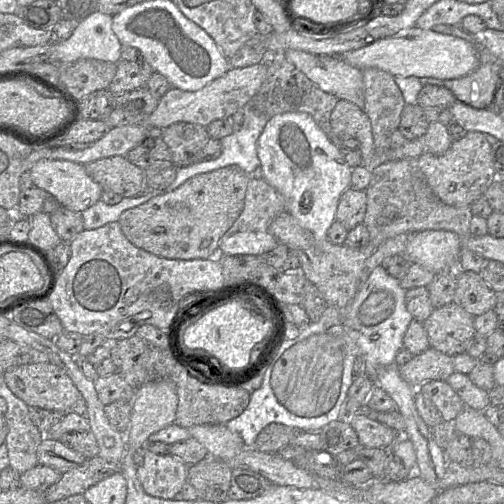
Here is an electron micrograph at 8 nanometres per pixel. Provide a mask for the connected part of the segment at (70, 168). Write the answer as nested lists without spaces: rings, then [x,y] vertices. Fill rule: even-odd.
[[[41,159],[29,172],[35,187],[55,197],[61,207],[70,211],[82,213],[101,200],[103,189],[87,173],[85,165],[67,160]]]

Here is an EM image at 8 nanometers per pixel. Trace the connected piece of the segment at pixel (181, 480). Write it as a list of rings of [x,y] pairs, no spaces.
[[[146,449],[144,461],[137,468],[143,490],[156,498],[172,500],[187,482],[188,465],[171,454],[158,455]]]

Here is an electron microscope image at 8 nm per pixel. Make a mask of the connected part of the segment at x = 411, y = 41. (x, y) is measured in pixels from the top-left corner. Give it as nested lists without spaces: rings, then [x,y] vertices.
[[[414,26],[414,27],[401,30],[393,36],[376,40],[362,48],[348,51],[342,56],[332,56],[332,57],[341,57],[344,61],[346,61],[350,65],[357,67],[359,69],[378,68],[378,69],[388,72],[394,77],[409,77],[409,76],[414,76],[417,78],[432,77],[432,78],[447,80],[447,79],[456,79],[456,78],[463,77],[471,73],[473,70],[475,70],[480,64],[479,52],[480,52],[479,45],[475,45],[475,43],[471,43],[465,39],[458,38],[452,35],[441,34],[441,33],[434,32],[432,30],[425,30],[417,26]]]

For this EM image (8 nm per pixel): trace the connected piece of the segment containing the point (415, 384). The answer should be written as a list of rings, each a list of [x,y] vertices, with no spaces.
[[[427,348],[398,368],[401,377],[414,389],[418,389],[424,382],[433,380],[445,381],[453,372],[452,357]]]

